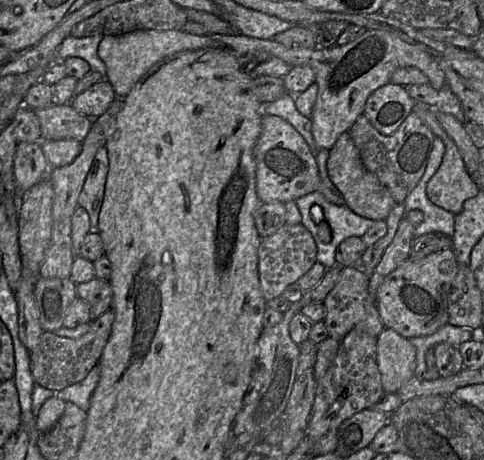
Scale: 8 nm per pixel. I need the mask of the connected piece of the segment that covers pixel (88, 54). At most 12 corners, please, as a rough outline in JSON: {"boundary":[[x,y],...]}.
{"boundary":[[102,35],[67,36],[55,58],[82,58],[105,79],[106,66],[97,54]]}

